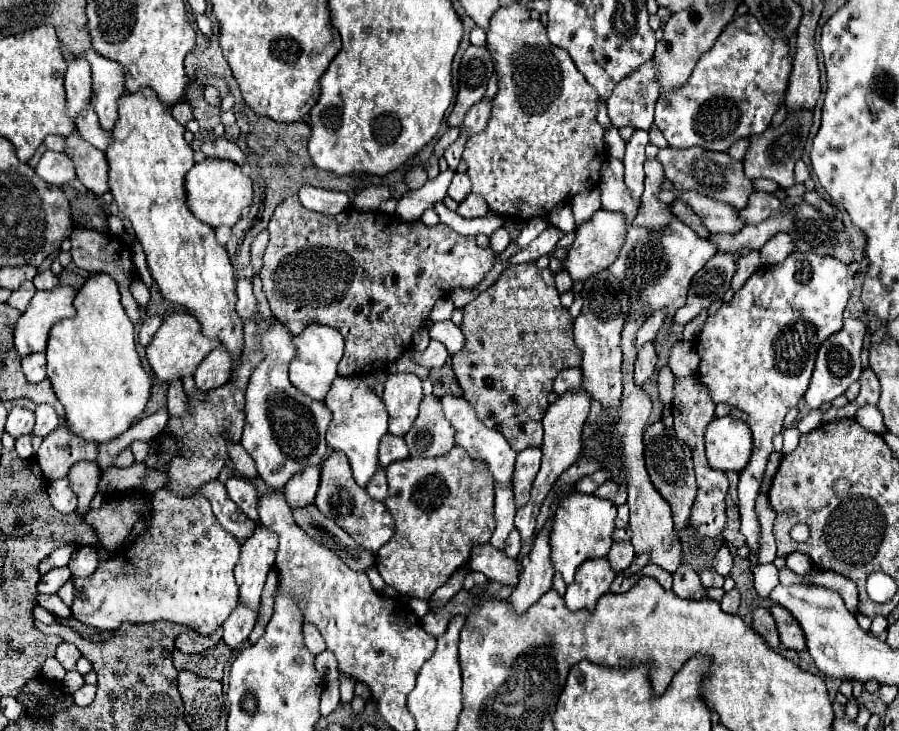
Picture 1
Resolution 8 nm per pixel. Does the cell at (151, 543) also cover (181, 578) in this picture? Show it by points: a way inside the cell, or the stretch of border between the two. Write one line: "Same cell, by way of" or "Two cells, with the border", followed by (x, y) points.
Same cell, by way of (169, 559)

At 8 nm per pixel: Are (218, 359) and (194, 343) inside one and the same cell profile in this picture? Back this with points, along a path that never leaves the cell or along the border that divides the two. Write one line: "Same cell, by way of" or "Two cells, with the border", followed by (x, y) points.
Two cells, with the border (193, 376), (195, 375), (196, 369), (200, 366), (200, 363), (202, 363), (202, 361), (214, 349), (216, 349), (216, 347), (221, 346)

